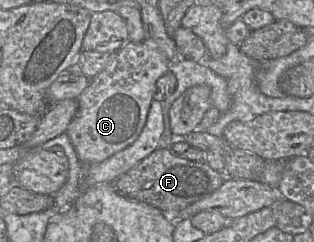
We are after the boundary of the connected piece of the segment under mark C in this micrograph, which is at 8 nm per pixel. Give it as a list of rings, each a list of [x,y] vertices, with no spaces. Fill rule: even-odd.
[[[128,41],[116,51],[113,61],[91,79],[88,87],[77,98],[78,111],[66,133],[85,165],[98,164],[136,141],[145,126],[156,81],[168,72],[169,60],[156,47],[145,42]]]

